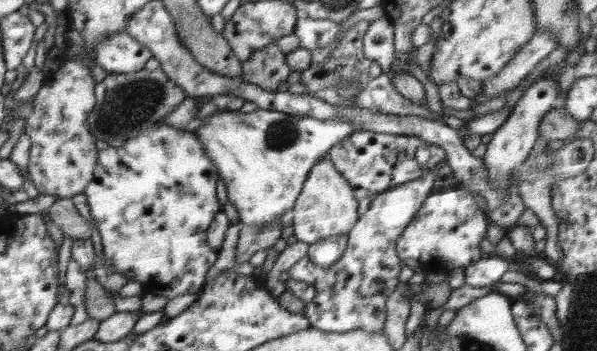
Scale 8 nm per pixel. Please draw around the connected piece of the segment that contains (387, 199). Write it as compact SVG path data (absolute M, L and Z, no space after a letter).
M446 159L423 178L376 194L369 205L369 210L360 216L354 229L347 235L346 249L338 261L334 261L328 267L320 267L319 264L313 264L306 256L288 270L292 279L310 283L316 288L316 297L304 307L304 315L309 319L312 328L328 333L356 330L368 333L383 331L386 300L396 290L398 273L402 269L398 259L398 249L394 249L394 243L398 243L403 231L422 209L423 203L432 193L438 170L445 164Z

